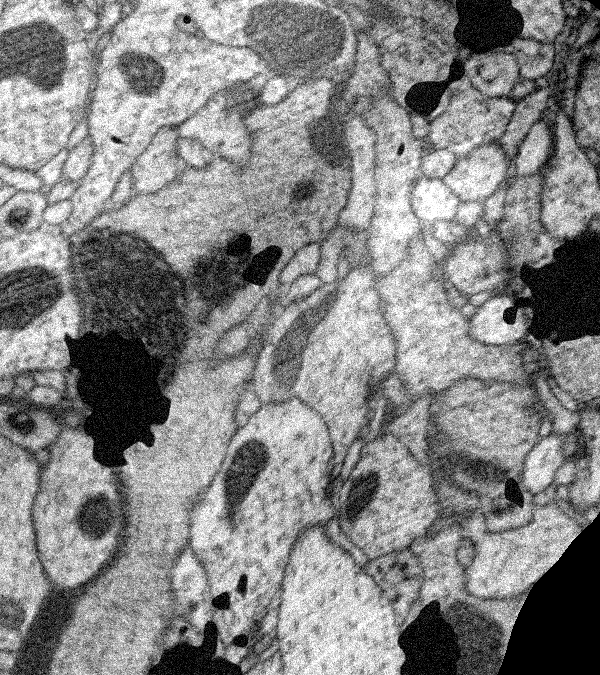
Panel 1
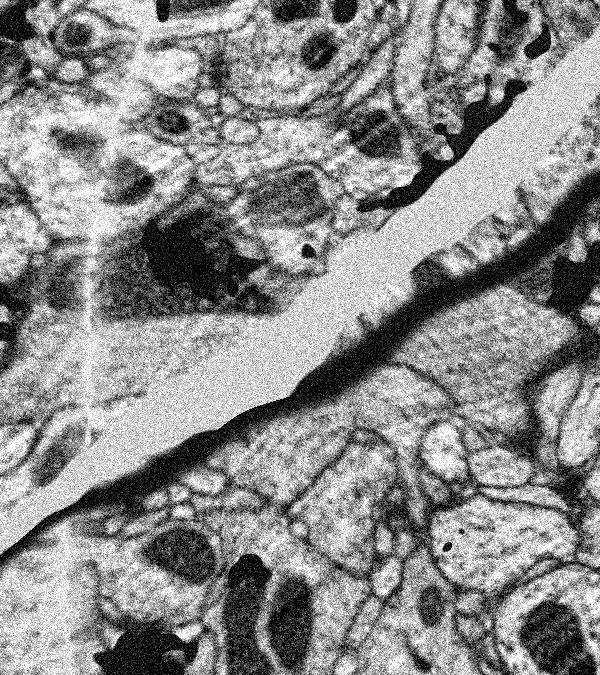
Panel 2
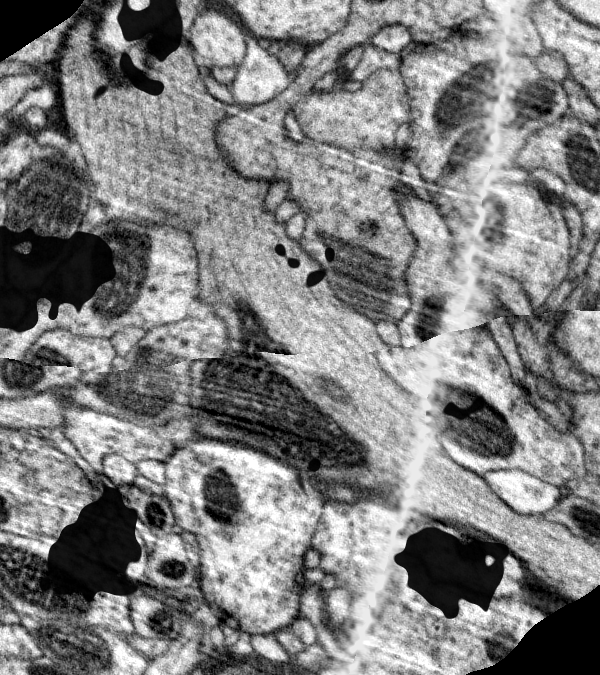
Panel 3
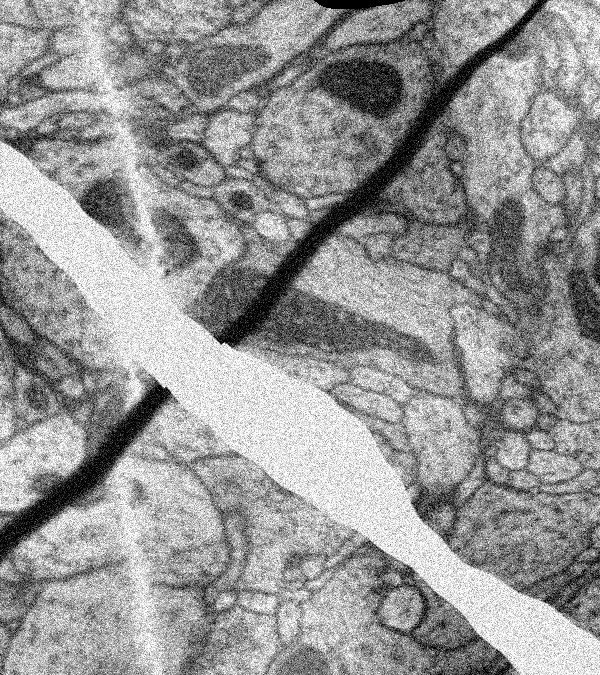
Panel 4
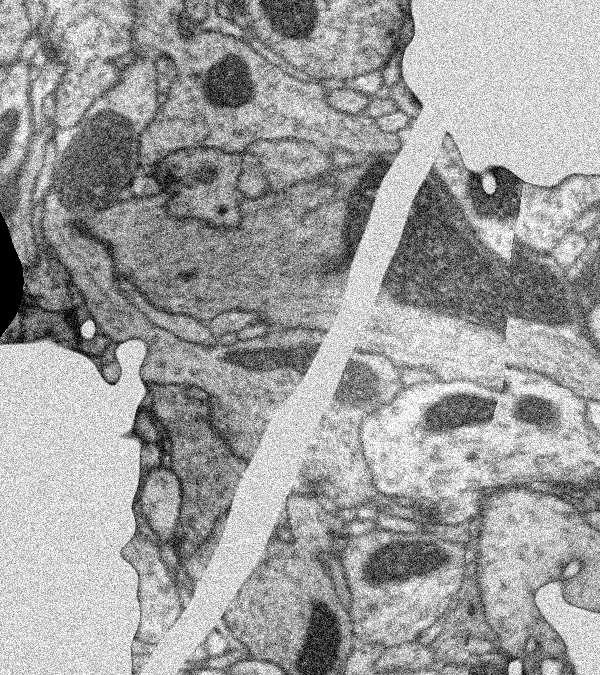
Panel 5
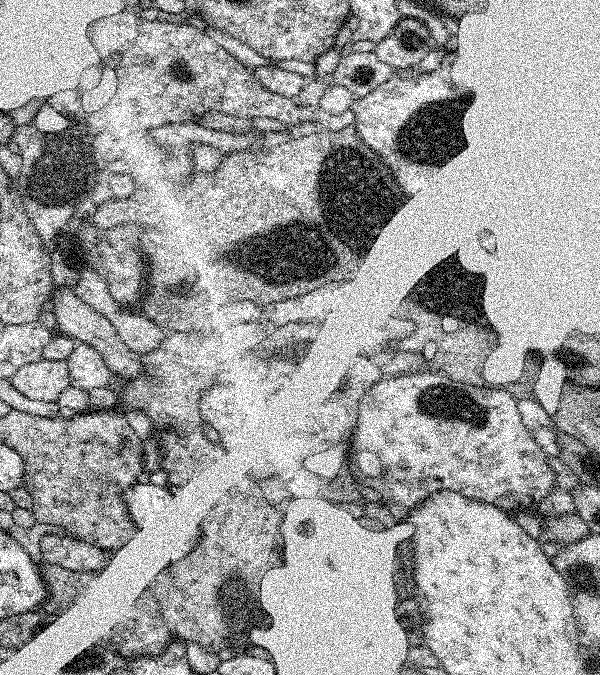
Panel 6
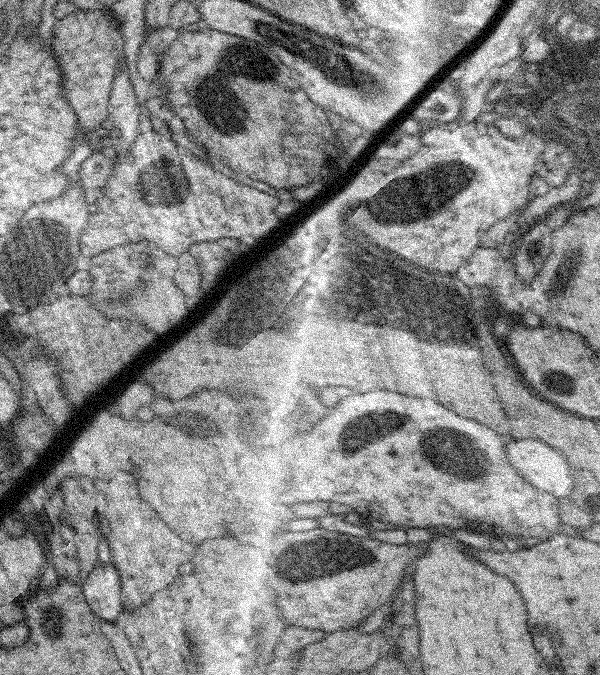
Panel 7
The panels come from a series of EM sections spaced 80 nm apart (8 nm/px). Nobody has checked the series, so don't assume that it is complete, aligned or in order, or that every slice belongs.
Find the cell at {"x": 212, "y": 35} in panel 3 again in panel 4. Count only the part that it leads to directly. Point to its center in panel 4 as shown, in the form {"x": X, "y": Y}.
{"x": 553, "y": 468}

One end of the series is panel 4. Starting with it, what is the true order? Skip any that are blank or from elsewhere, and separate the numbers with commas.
4, 6, 1, 5, 7, 2, 3

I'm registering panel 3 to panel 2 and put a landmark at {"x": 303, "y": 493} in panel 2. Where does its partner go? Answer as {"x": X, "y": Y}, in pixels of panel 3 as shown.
{"x": 378, "y": 149}

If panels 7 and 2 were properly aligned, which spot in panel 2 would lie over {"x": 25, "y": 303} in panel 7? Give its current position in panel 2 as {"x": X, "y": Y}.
{"x": 529, "y": 287}

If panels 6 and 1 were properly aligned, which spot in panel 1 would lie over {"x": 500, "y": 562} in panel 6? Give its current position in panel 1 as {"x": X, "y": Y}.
{"x": 304, "y": 615}

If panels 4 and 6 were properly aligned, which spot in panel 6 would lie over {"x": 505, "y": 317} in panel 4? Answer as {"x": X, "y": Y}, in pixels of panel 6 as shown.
{"x": 80, "y": 223}

